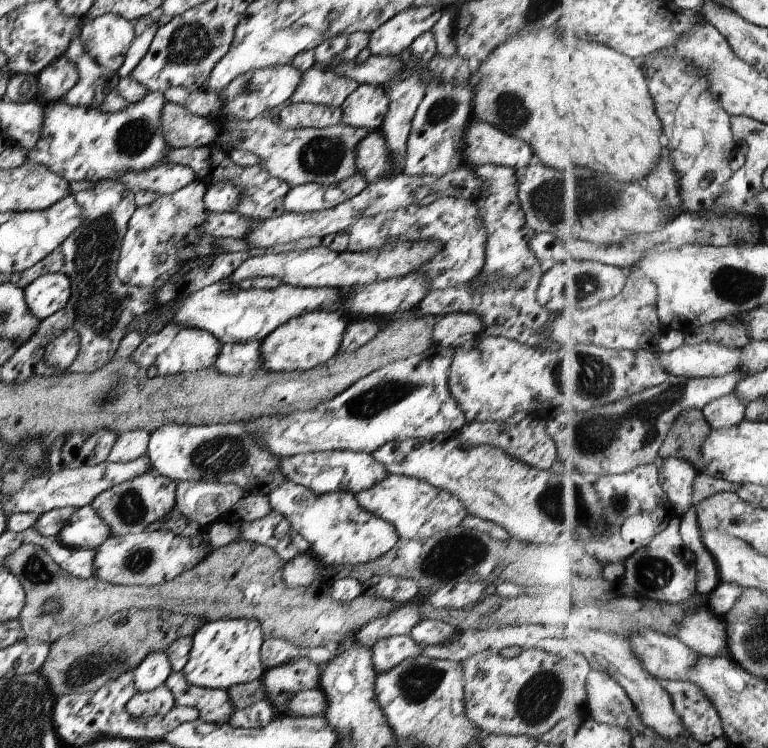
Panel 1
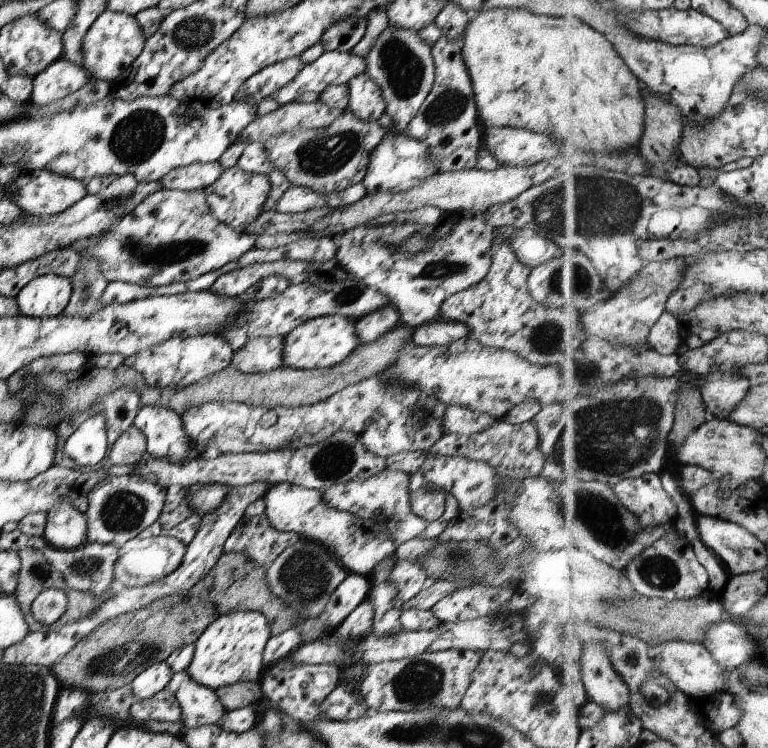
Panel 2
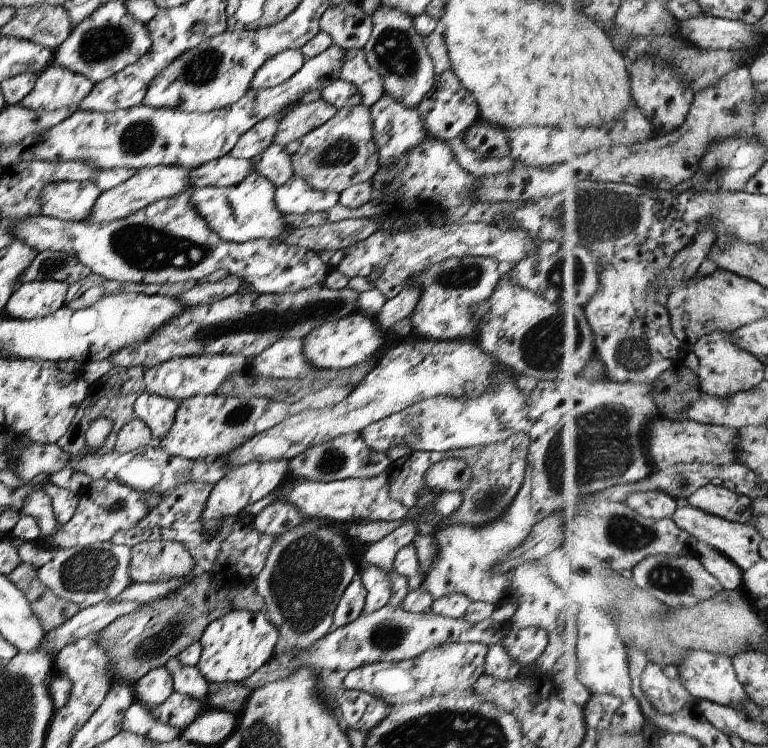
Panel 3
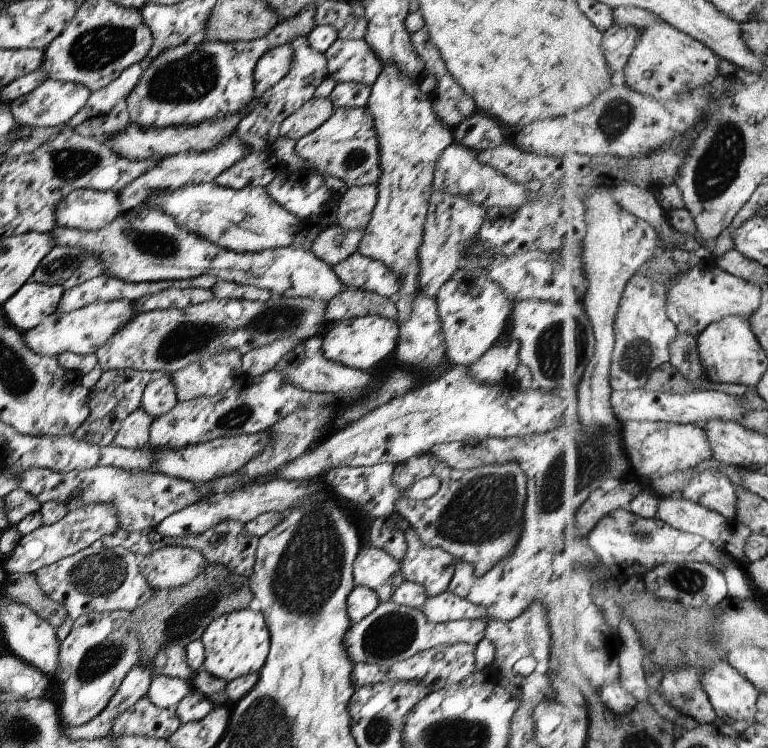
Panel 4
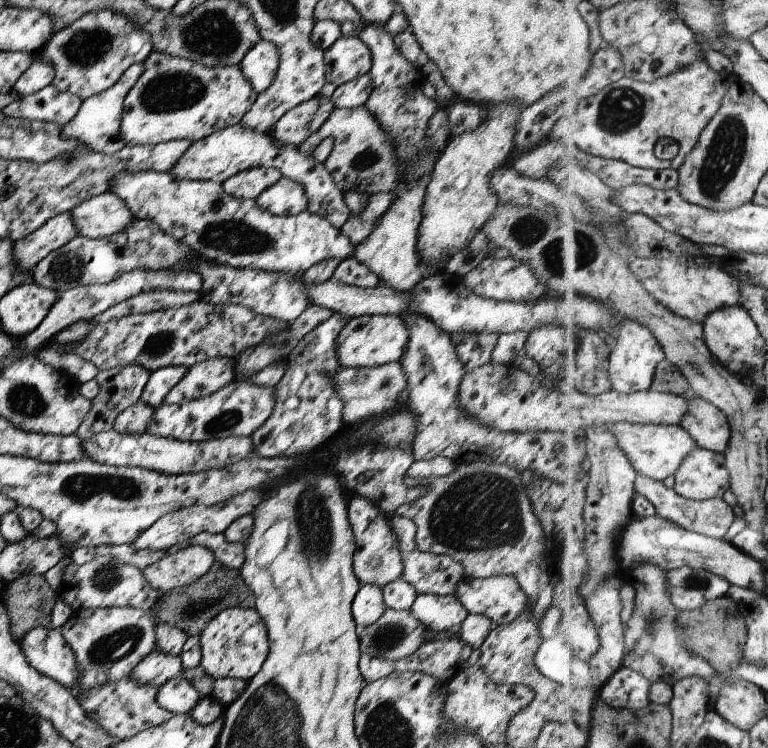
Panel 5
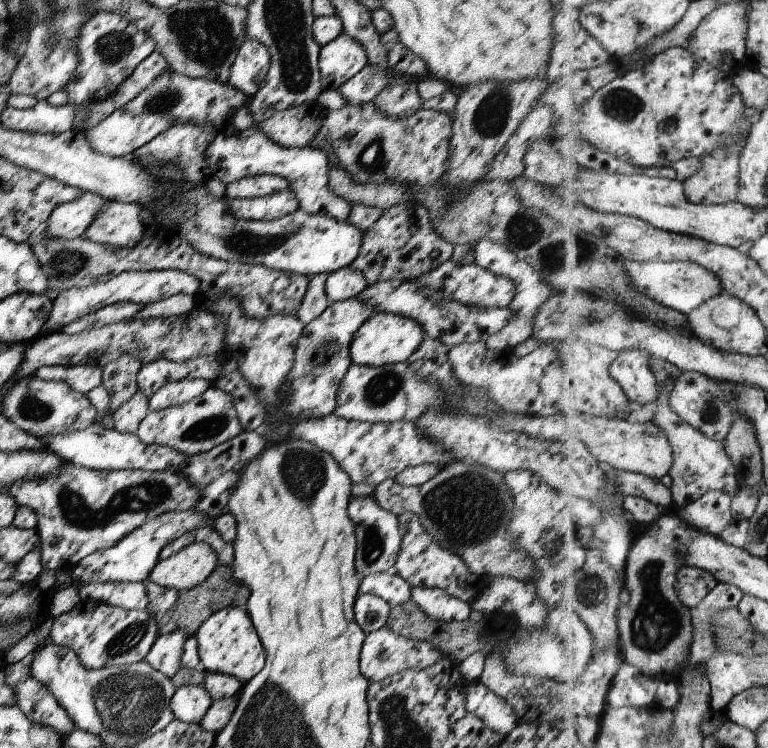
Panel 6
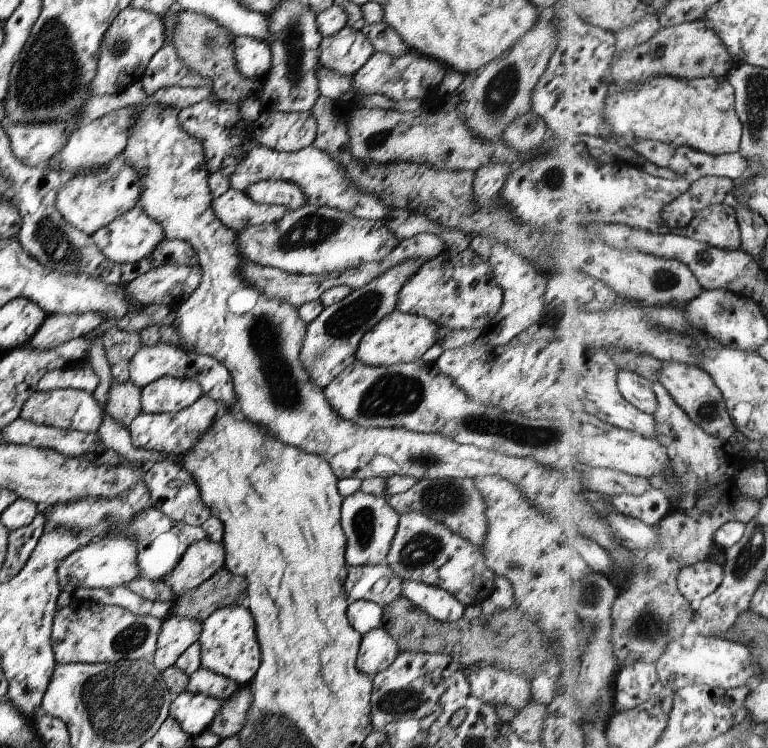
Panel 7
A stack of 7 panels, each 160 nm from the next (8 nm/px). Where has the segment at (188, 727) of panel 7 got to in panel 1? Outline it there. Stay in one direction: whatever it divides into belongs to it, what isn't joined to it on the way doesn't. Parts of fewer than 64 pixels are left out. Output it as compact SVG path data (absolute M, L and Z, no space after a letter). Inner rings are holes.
M164 651L150 652L132 670L134 687L139 692L149 692L163 685L171 671Z

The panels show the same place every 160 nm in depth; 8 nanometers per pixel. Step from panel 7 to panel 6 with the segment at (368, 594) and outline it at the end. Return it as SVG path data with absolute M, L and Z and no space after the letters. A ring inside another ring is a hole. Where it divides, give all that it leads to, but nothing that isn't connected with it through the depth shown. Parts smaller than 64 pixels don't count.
M388 570L361 578L358 594L373 594L390 607L401 606L409 601L410 587L394 572Z

